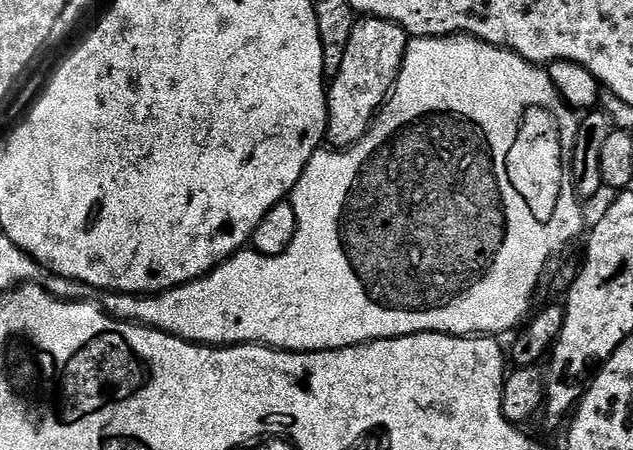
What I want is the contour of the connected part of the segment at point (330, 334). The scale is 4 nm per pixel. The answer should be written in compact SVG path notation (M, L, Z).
M462 34L412 39L405 50L395 87L366 134L350 148L316 152L305 166L289 197L297 214L297 230L293 242L280 256L262 256L254 250L240 250L201 279L168 292L153 296L128 296L126 292L103 294L98 297L97 303L108 316L117 320L144 324L147 328L156 328L170 336L188 340L190 344L262 344L264 348L277 348L285 352L328 352L334 348L354 348L357 344L372 340L396 340L399 336L422 332L440 332L456 338L483 338L495 334L491 332L510 333L518 329L524 317L532 311L531 299L539 288L539 279L547 263L558 252L565 251L583 228L583 212L579 209L581 200L575 194L575 185L569 182L565 148L563 152L559 124L555 121L555 104L559 103L559 94L547 68L529 63L508 48L497 48L475 36Z

